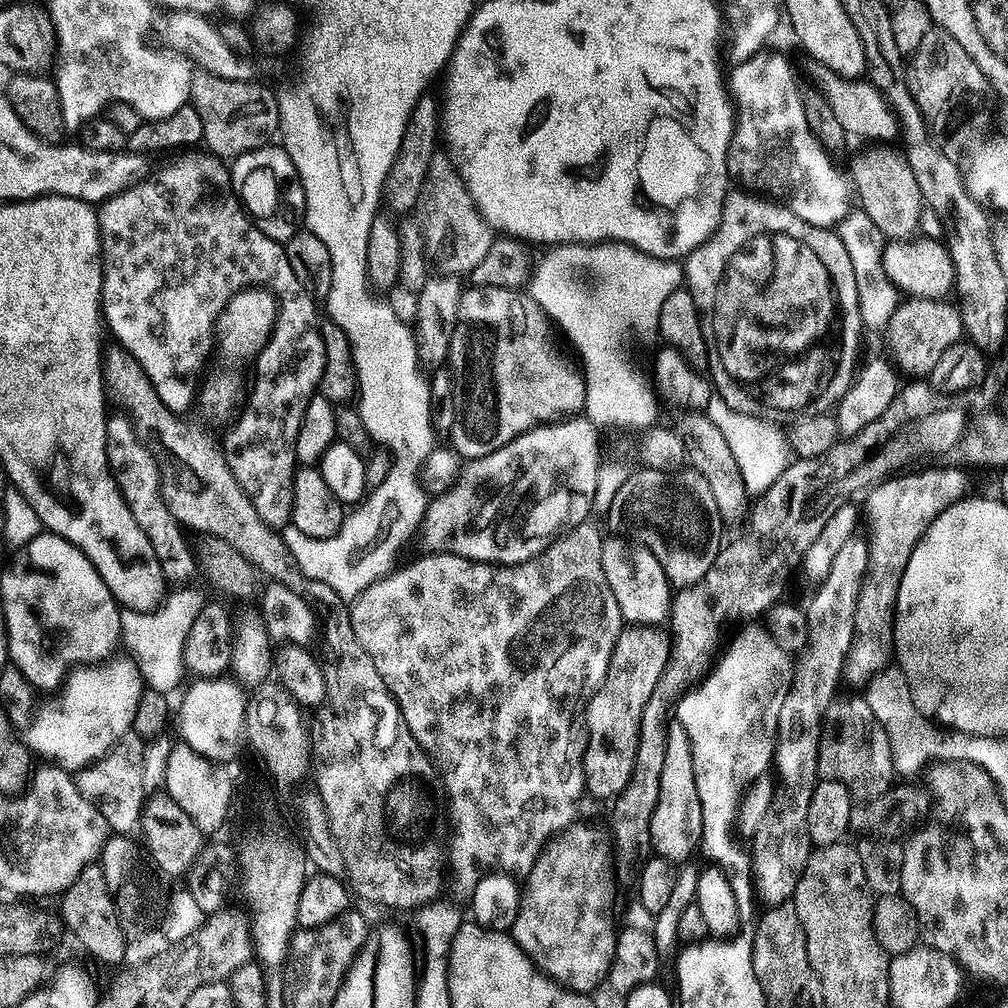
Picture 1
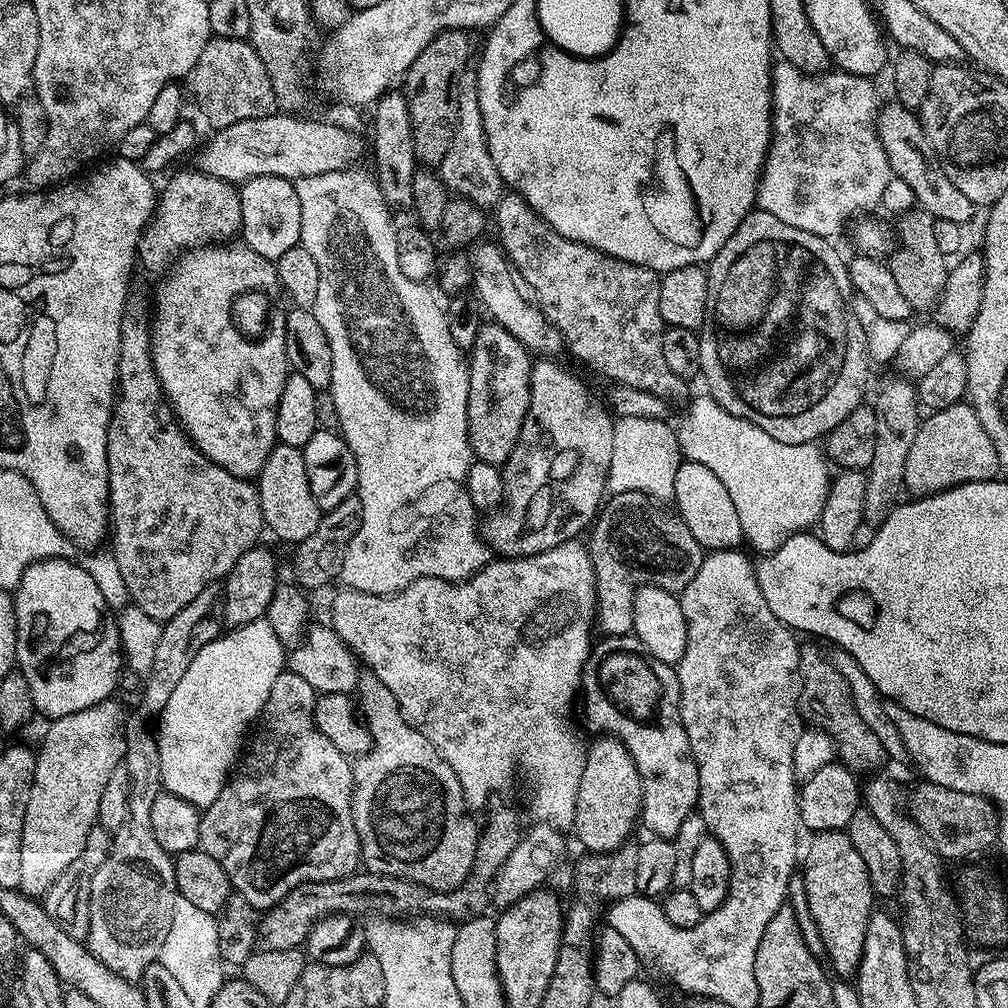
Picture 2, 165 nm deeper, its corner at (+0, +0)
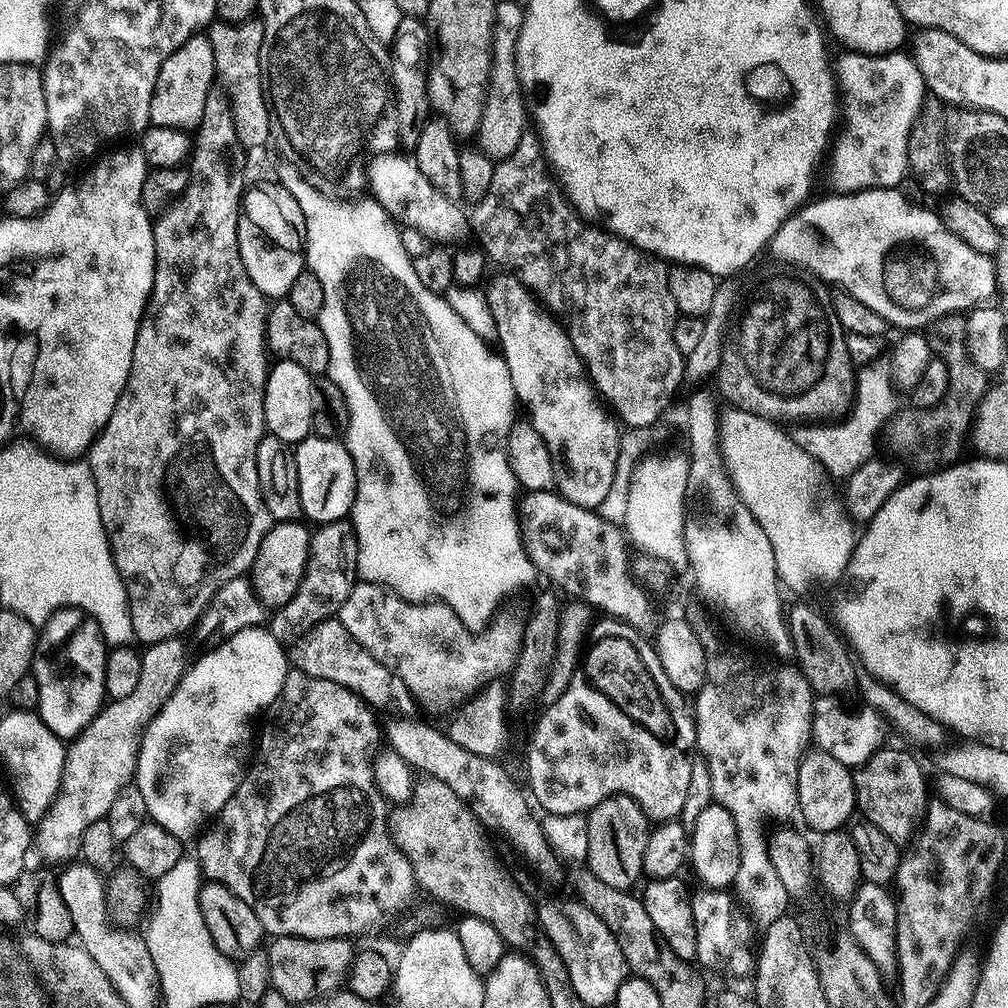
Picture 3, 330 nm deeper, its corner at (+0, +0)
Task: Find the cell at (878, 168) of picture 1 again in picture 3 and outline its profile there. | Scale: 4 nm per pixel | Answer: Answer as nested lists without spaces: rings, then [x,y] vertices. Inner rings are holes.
[[[949,314],[937,317],[926,328],[930,350],[935,359],[946,362],[950,374],[950,382],[942,402],[929,408],[901,407],[882,429],[882,444],[884,440],[885,446],[897,456],[893,457],[901,465],[909,464],[913,468],[911,471],[916,474],[939,472],[961,459],[960,450],[964,444],[966,446],[966,437],[969,435],[976,407],[985,390],[990,387],[989,373],[983,372],[968,357],[964,342],[964,321],[963,315]]]

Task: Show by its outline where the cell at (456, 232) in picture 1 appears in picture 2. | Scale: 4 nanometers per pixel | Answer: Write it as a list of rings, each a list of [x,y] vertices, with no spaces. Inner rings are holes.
[[[470,66],[458,82],[458,118],[454,126],[454,138],[450,138],[450,150],[438,166],[438,175],[453,197],[469,200],[476,208],[494,210],[506,195],[506,185],[490,158],[490,146],[486,146],[486,130],[482,126],[482,106],[478,106],[478,74]]]

